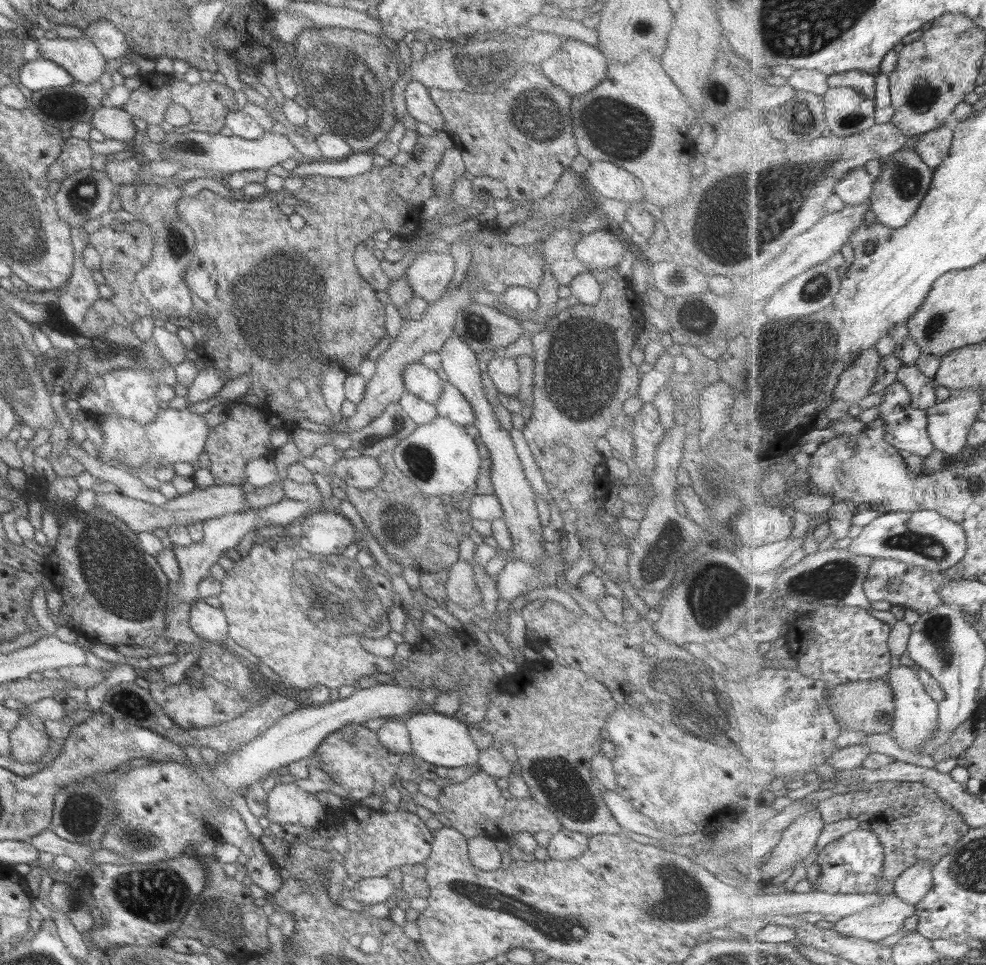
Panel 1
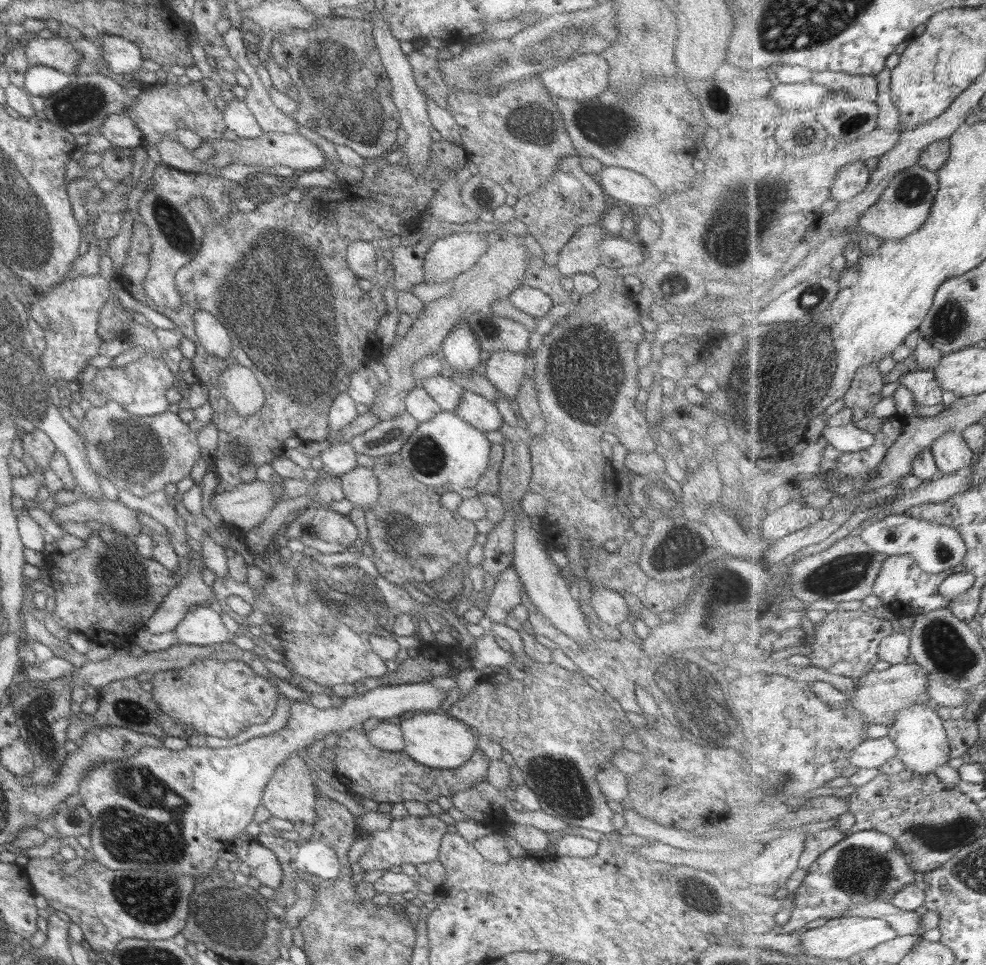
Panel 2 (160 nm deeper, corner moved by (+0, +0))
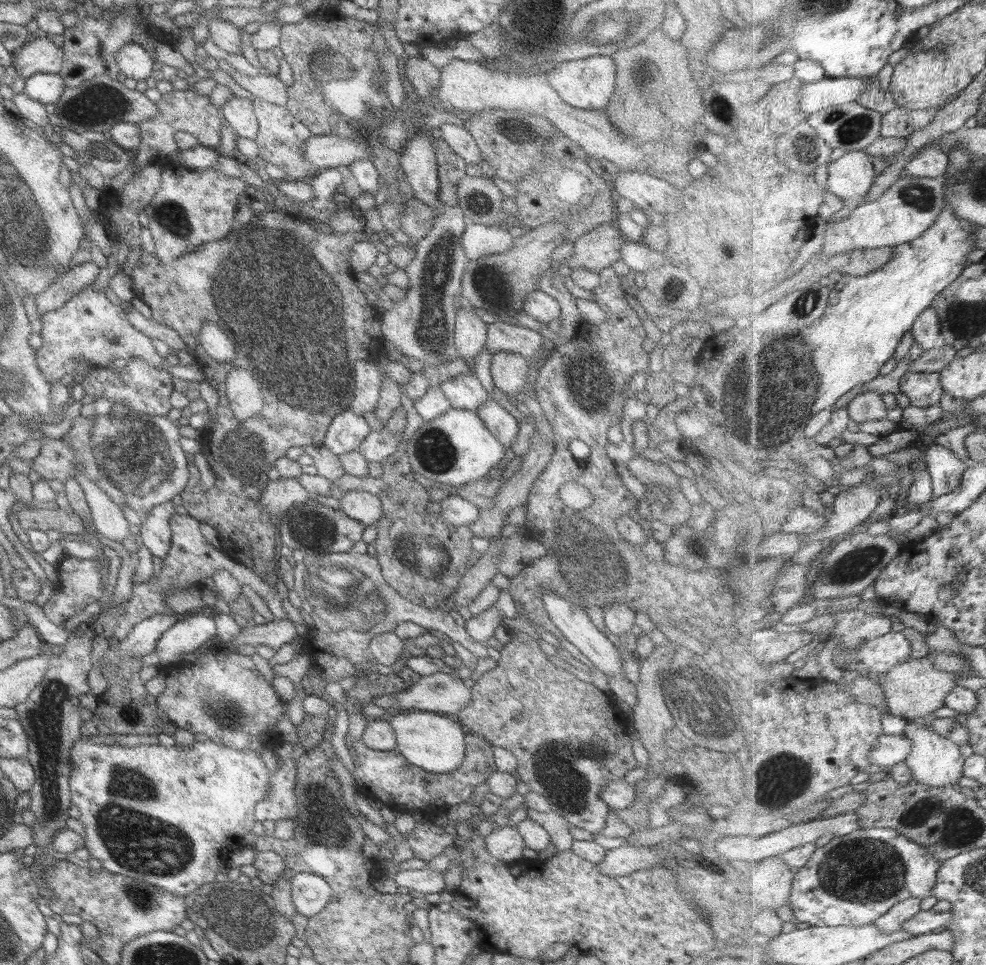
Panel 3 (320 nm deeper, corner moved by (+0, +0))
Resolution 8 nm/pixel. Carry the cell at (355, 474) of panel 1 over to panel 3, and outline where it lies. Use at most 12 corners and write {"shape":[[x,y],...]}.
{"shape":[[365,490],[340,494],[339,511],[363,526],[382,516],[380,498]]}

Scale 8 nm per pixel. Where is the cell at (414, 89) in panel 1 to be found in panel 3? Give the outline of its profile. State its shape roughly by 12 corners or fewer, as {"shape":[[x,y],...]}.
{"shape":[[443,123],[440,139],[466,165],[482,162],[465,129]]}

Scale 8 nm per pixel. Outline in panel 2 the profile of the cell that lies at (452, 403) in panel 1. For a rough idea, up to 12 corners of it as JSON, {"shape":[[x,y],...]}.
{"shape":[[465,390],[453,412],[482,432],[498,430],[494,401]]}

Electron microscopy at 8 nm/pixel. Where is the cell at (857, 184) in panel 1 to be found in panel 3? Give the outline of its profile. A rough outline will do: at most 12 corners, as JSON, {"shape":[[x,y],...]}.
{"shape":[[846,151],[828,165],[827,190],[857,208],[876,181],[873,155]]}

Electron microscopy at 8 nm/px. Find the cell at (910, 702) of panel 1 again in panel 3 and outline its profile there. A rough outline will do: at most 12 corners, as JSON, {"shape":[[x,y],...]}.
{"shape":[[908,723],[914,742],[905,761],[917,782],[957,785],[964,777],[959,744],[931,725]]}

